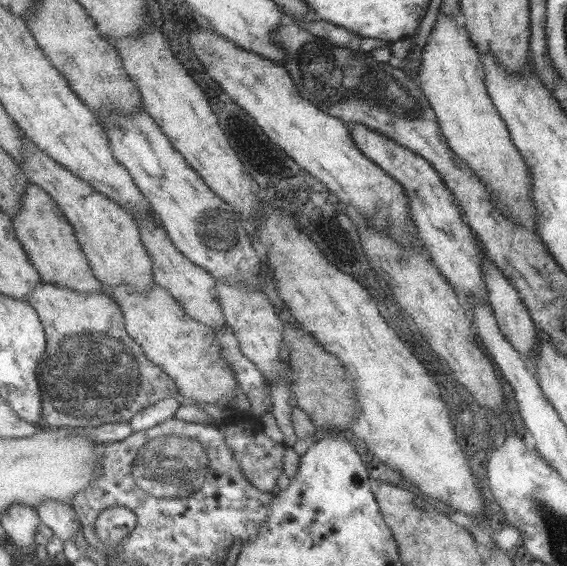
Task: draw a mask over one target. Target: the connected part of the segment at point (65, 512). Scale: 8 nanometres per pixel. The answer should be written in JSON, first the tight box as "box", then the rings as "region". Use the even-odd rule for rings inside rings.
{"box":[37,500,83,542],"region":[[[46,500],[37,508],[44,524],[65,542],[77,542],[83,522],[72,504],[59,500]]]}

